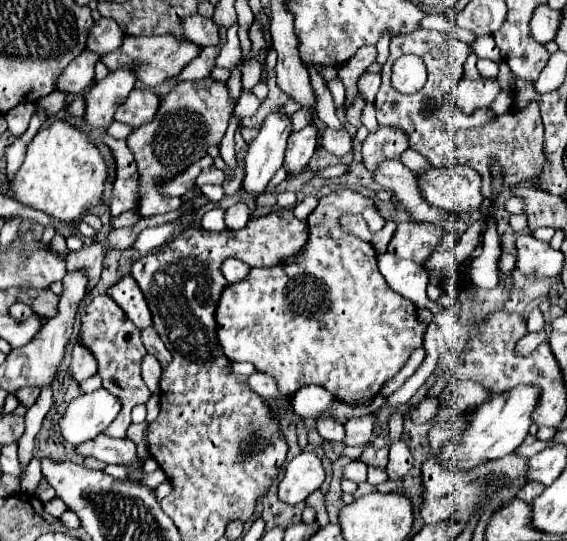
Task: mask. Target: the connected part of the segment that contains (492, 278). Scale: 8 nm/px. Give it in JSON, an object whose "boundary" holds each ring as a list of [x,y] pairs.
{"boundary":[[[489,212],[489,218],[491,220],[487,220],[487,228],[483,232],[483,252],[479,258],[471,260],[471,282],[479,288],[495,288],[499,284],[497,260],[501,256],[501,246],[493,212]]]}

